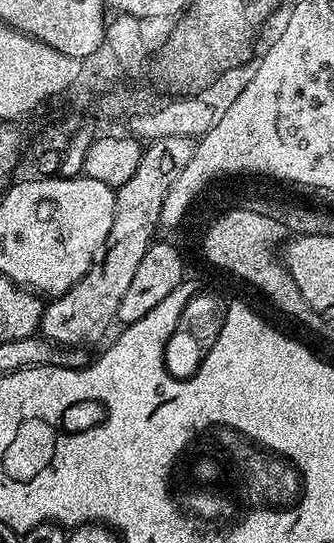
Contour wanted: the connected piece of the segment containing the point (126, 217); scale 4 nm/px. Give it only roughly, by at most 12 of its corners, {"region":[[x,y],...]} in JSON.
{"region":[[197,140],[143,148],[115,188],[102,258],[45,306],[43,338],[98,342],[154,242],[162,201]]}

